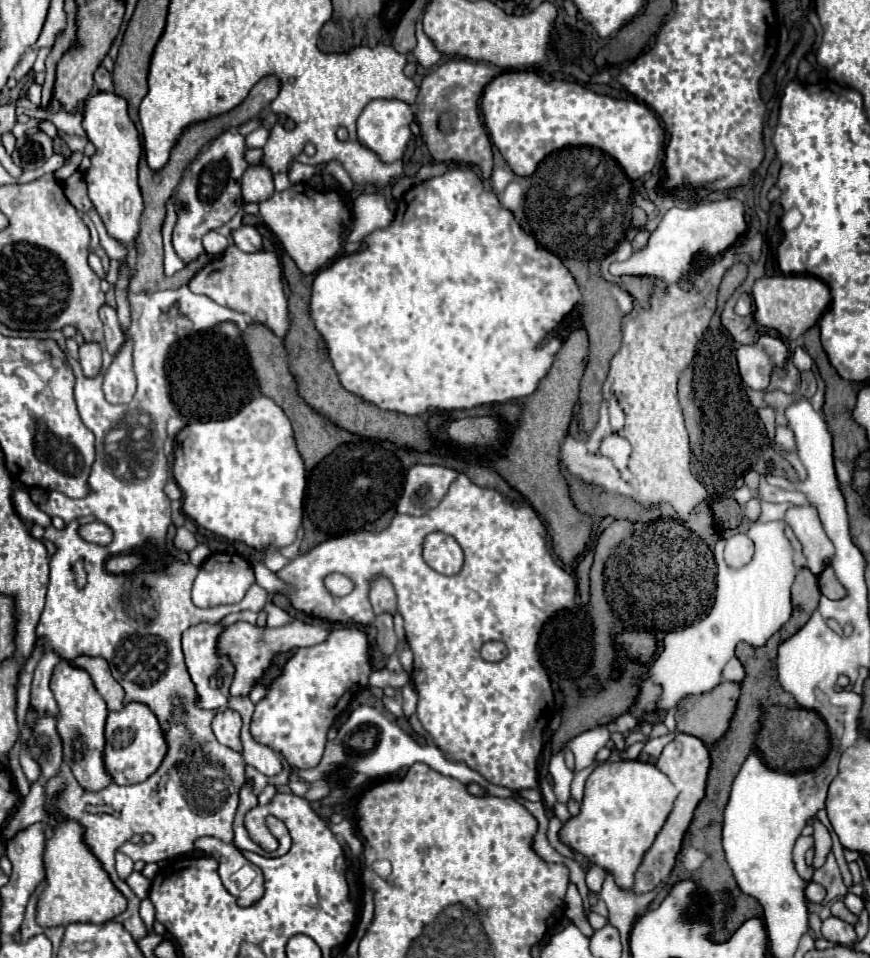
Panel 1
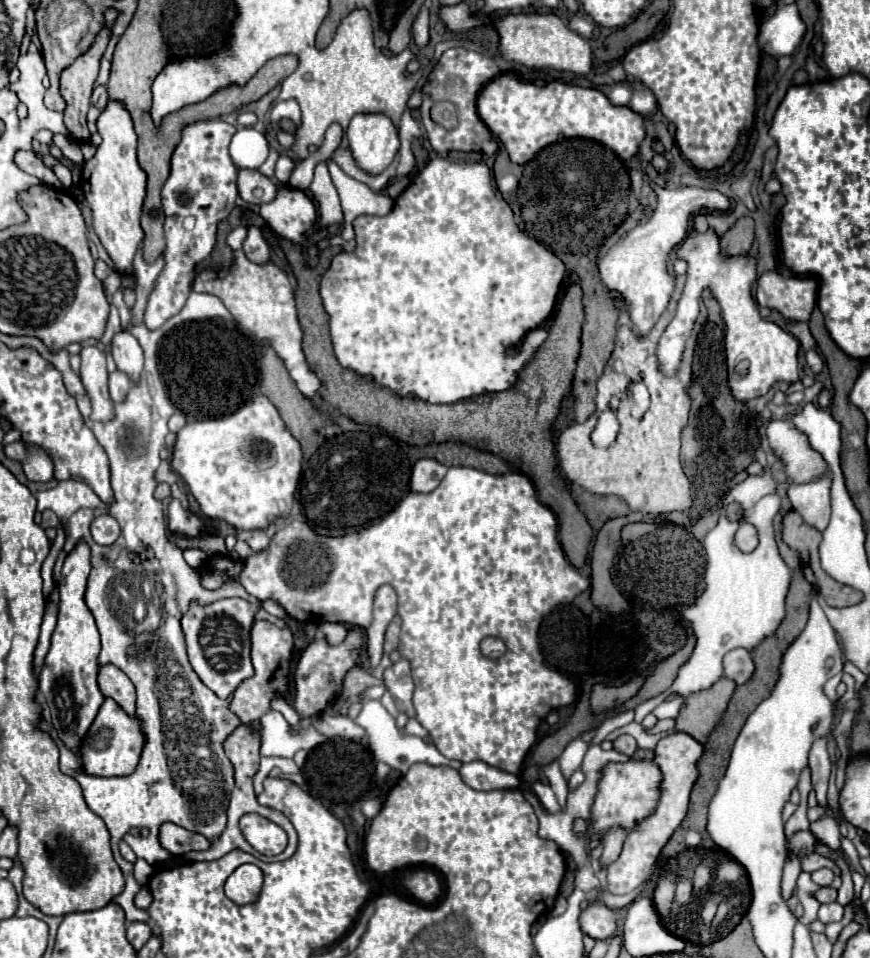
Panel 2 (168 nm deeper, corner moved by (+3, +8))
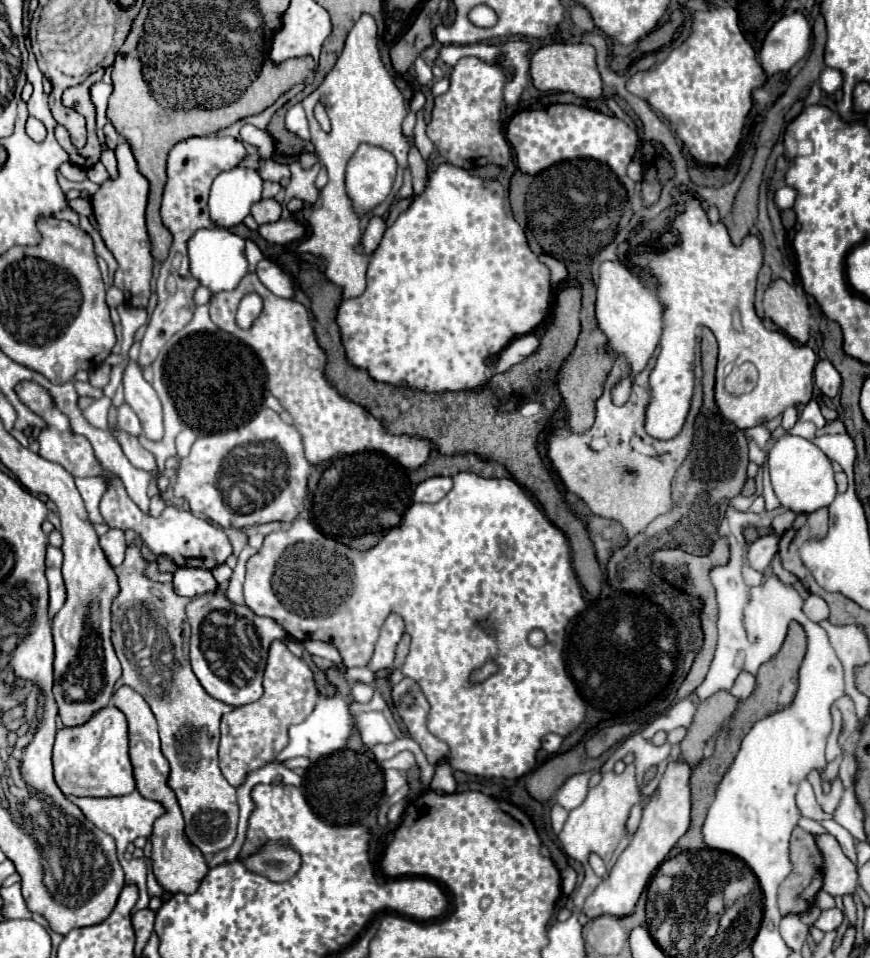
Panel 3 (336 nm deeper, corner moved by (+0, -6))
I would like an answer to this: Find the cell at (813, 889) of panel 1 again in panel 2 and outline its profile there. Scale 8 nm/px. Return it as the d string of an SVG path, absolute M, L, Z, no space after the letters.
M820 868L820 870L812 872L812 882L816 882L818 886L830 886L832 878L834 878L834 872L828 868Z

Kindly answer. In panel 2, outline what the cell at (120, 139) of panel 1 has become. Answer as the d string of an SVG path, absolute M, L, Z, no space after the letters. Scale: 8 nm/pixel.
M108 100L106 108L96 120L102 144L98 146L94 158L90 158L82 168L82 190L92 208L94 230L116 262L116 270L130 274L132 258L144 234L140 228L140 210L146 196L146 174L136 162L136 132L126 106L118 100Z

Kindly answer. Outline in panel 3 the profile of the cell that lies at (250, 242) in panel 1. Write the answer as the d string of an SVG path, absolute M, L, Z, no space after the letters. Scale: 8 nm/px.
M268 258L257 264L257 276L259 280L279 298L293 298L293 282L291 276L281 270L275 262Z

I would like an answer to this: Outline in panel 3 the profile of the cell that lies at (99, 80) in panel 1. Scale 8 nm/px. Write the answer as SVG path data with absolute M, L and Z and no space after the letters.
M107 122L103 130L105 130L105 136L107 136L107 148L109 148L109 150L115 150L117 144L121 144L121 136L117 134L117 130L113 128L111 122Z

